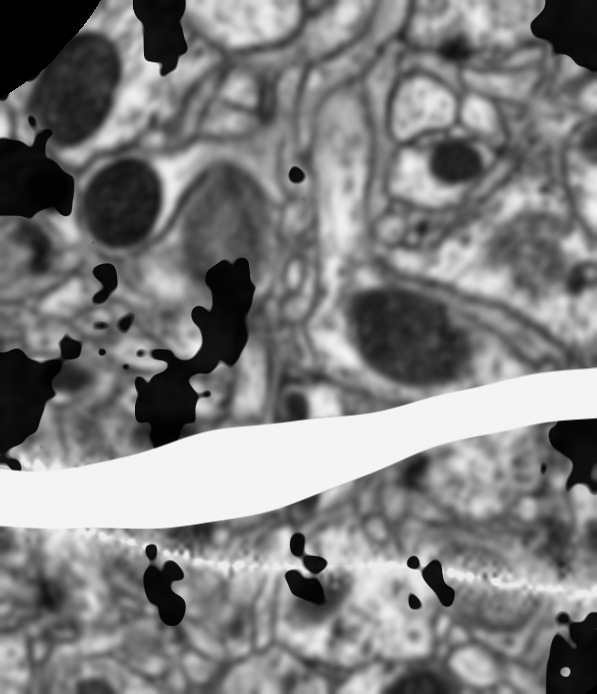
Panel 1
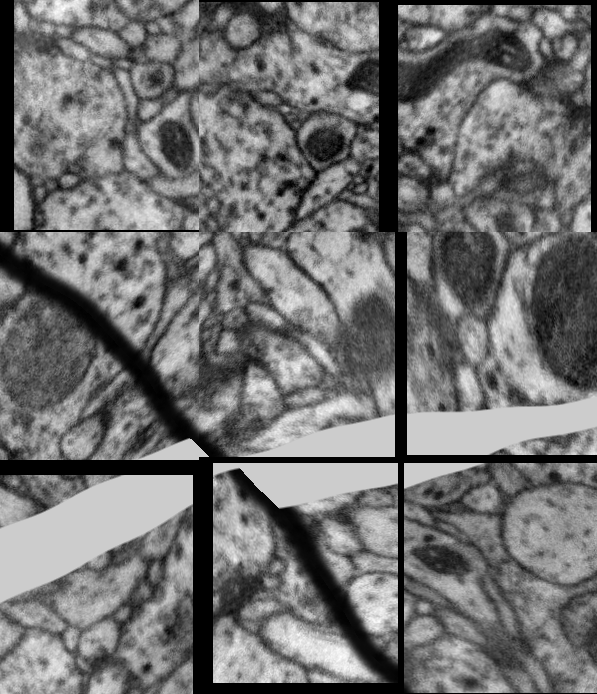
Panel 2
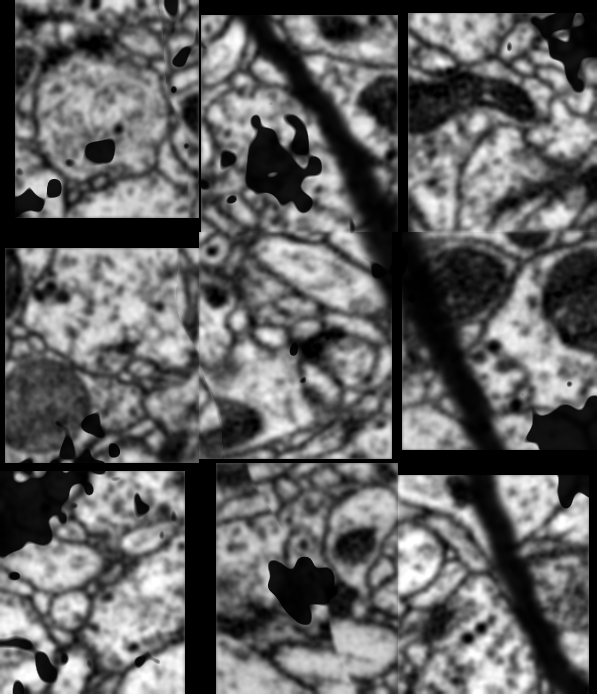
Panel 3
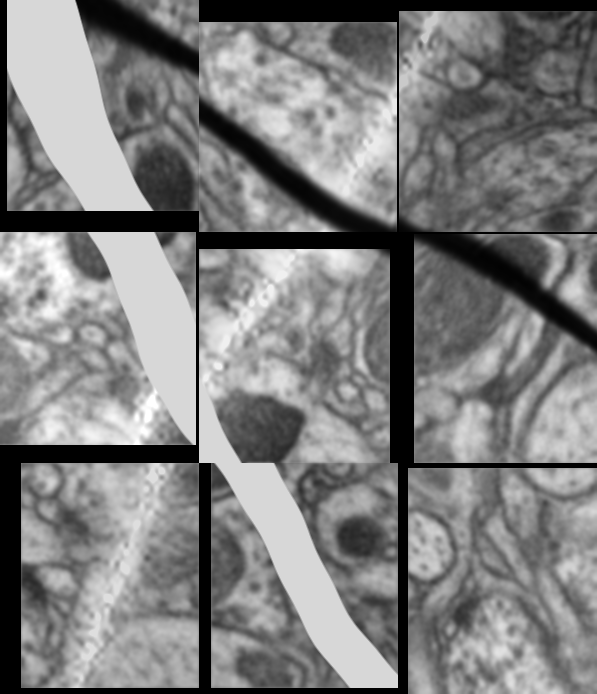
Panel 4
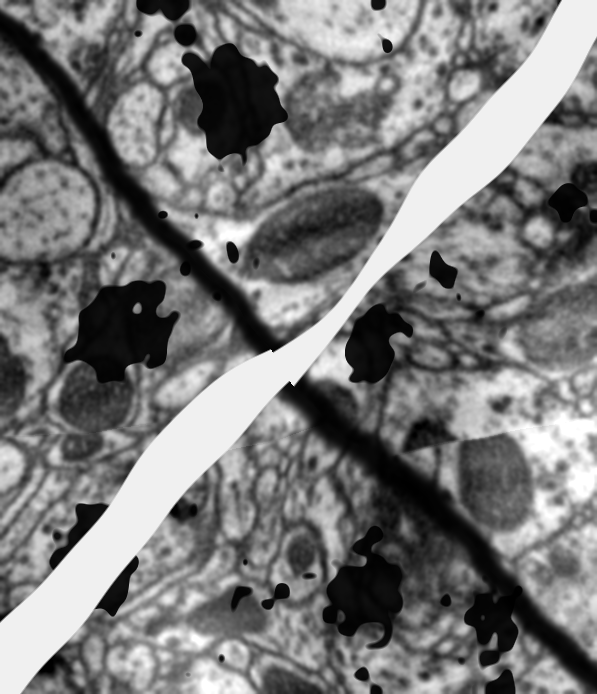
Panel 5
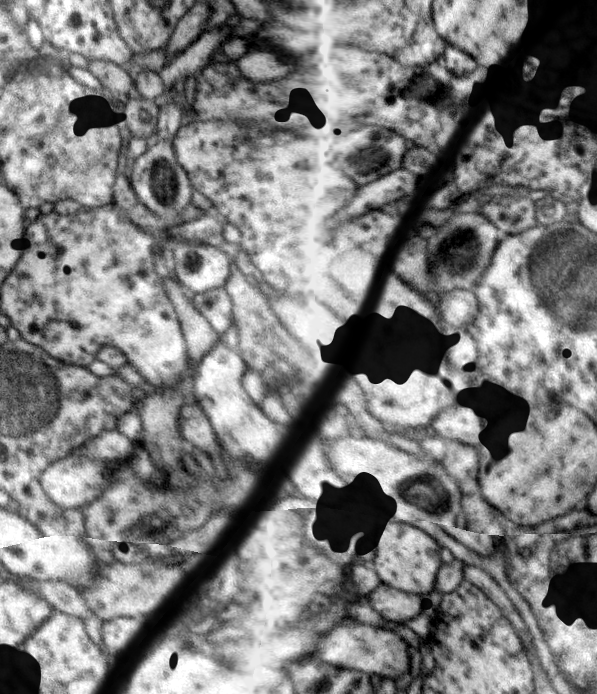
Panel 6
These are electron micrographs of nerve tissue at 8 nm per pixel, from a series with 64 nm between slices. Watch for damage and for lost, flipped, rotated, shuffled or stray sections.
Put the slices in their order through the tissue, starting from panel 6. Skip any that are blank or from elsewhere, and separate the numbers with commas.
6, 2, 3, 1, 5, 4

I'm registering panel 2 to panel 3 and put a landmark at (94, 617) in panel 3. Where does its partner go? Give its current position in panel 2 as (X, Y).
(118, 643)

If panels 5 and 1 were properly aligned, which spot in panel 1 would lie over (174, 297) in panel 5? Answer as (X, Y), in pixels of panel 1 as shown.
(239, 212)

